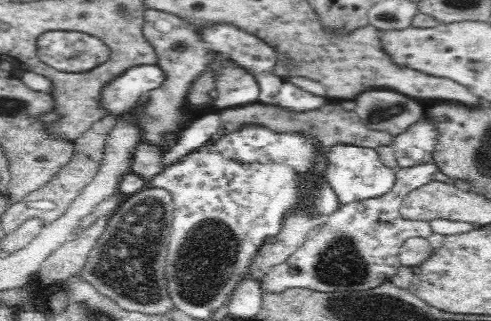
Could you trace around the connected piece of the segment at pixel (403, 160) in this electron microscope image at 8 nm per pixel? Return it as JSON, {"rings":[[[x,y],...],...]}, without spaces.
{"rings":[[[424,117],[422,121],[414,123],[404,133],[393,138],[390,146],[397,161],[396,169],[431,163],[431,153],[437,135],[435,127],[431,127],[431,123]]]}

